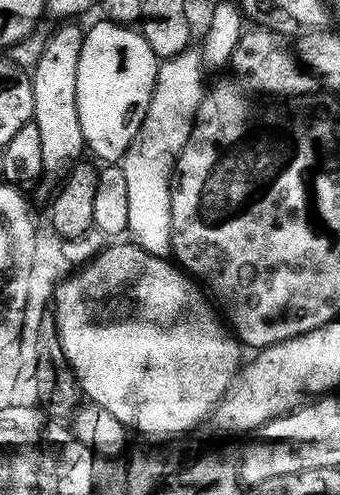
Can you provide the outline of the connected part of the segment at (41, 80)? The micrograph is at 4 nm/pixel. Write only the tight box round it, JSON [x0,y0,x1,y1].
[30,21,86,197]

